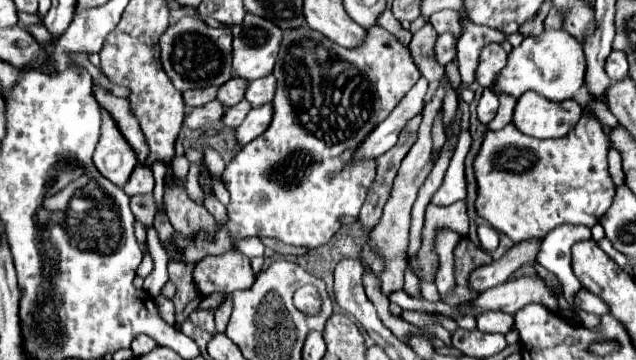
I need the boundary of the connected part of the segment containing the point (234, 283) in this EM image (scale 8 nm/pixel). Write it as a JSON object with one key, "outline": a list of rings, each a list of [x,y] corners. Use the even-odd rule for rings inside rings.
{"outline":[[[229,250],[219,256],[205,256],[195,264],[193,280],[197,288],[203,288],[203,292],[231,294],[235,290],[249,290],[255,282],[255,274],[247,258]]]}

